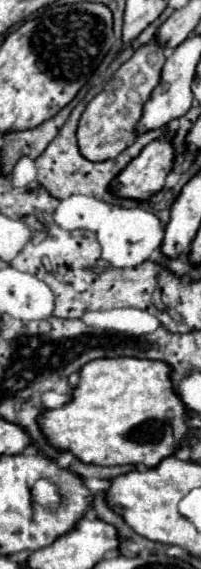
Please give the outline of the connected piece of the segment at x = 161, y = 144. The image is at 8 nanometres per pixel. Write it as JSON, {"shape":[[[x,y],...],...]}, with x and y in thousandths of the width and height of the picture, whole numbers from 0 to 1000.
{"shape":[[[811,234],[791,244],[751,248],[562,318],[552,336],[592,346],[642,350],[741,350],[761,339],[801,336],[831,308],[861,297],[871,258],[861,237]]]}

